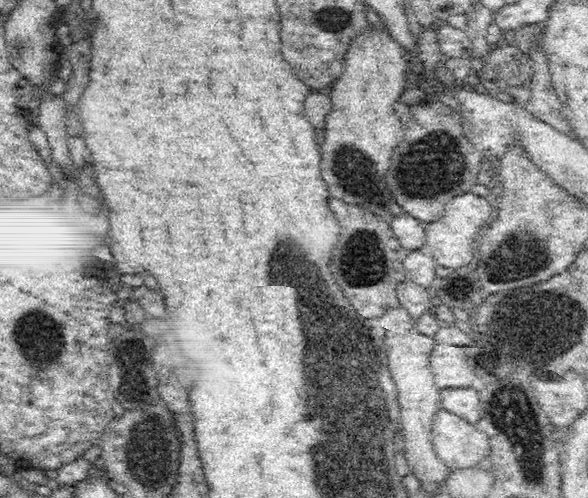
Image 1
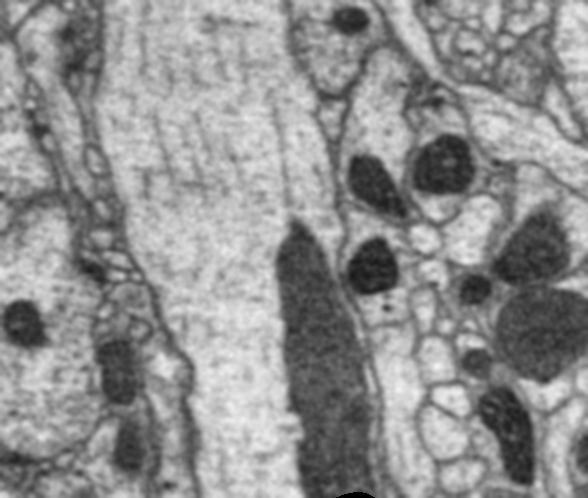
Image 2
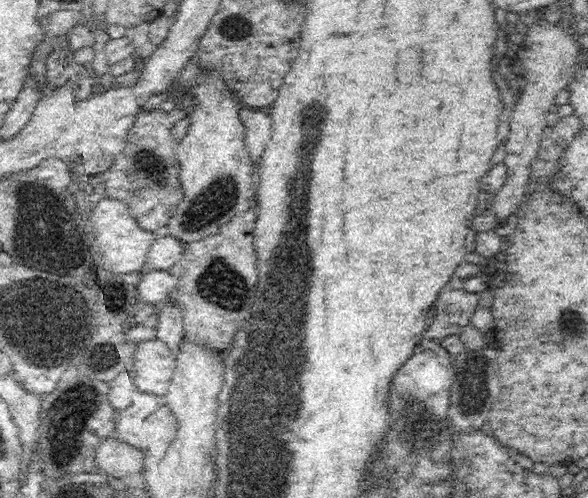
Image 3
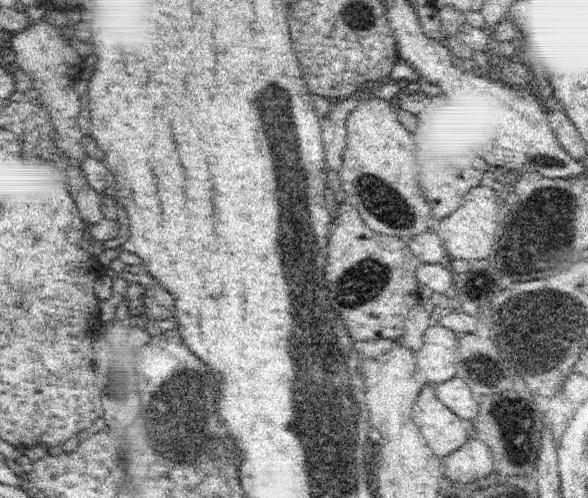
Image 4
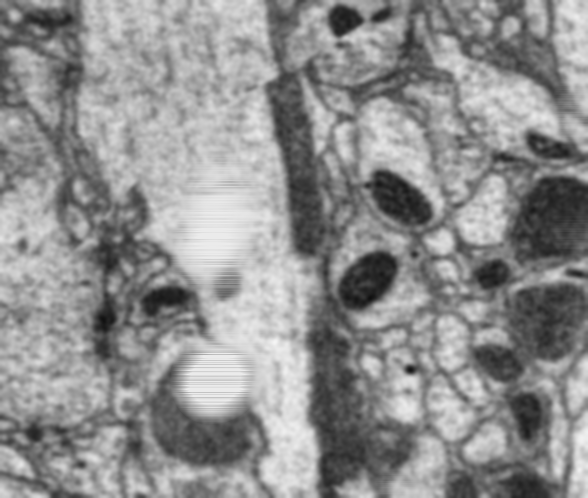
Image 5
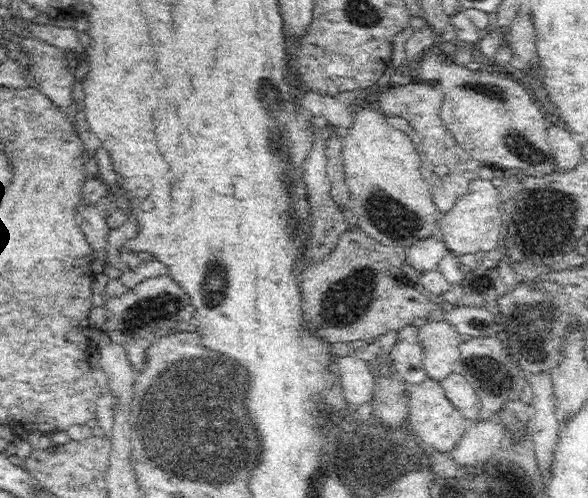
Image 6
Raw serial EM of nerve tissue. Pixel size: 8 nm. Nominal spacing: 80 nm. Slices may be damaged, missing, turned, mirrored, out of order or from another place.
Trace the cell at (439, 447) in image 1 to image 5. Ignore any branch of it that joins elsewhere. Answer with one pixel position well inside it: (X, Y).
(449, 415)

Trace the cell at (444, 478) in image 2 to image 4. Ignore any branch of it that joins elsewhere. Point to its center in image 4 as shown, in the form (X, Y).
(475, 460)

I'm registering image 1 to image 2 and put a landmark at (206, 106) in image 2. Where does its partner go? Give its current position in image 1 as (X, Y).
(192, 103)

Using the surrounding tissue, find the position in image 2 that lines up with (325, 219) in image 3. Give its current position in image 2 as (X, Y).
(265, 209)

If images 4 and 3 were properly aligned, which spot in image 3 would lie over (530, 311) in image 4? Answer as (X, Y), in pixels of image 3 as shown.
(54, 301)

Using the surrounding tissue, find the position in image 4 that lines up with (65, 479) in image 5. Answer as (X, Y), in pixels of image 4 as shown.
(53, 489)

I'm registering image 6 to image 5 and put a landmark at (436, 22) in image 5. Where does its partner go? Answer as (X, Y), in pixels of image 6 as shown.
(424, 32)

